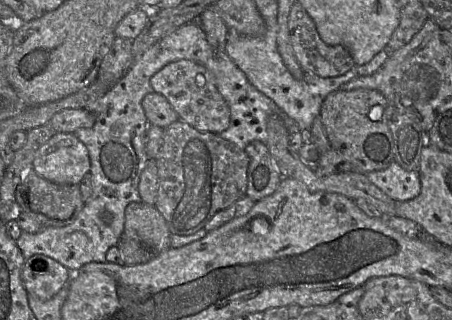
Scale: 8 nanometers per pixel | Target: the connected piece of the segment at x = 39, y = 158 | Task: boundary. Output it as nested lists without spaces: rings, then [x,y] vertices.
[[[56,132],[38,149],[33,170],[53,183],[78,185],[90,170],[88,149],[74,133]]]

